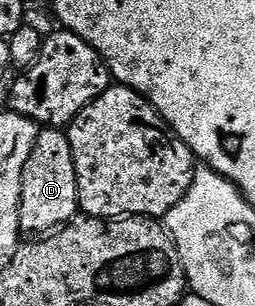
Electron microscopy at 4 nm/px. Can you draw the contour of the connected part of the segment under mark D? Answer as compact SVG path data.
M41 128L36 135L34 151L30 151L30 159L26 159L26 171L22 175L20 228L25 234L32 233L28 235L48 235L69 224L77 213L76 172L74 171L74 155L70 151L70 139L64 129Z

